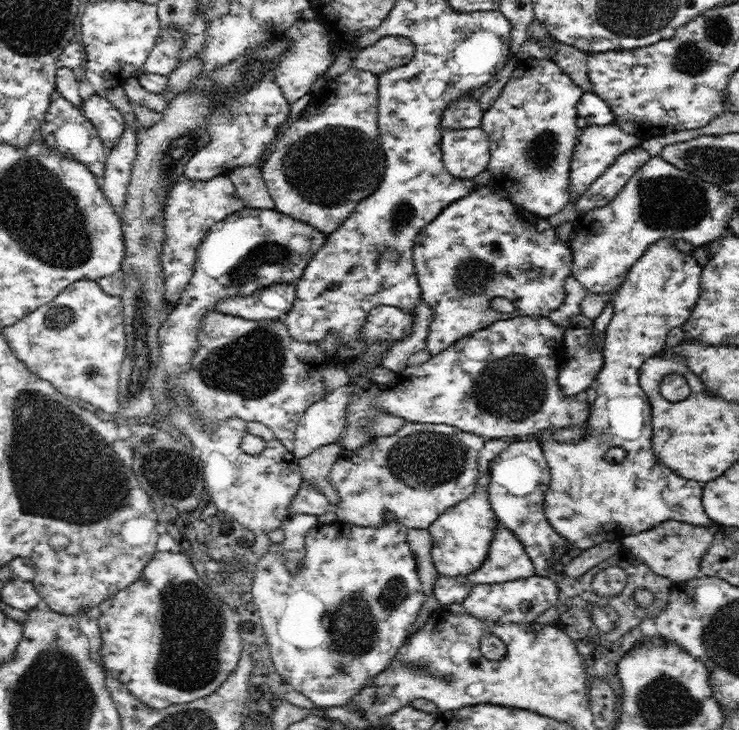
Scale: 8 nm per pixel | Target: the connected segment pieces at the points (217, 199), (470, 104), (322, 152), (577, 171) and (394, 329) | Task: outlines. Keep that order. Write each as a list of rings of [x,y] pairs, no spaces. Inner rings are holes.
[[[183,175],[174,186],[170,186],[164,202],[164,244],[161,255],[167,302],[176,303],[187,288],[195,271],[200,243],[210,233],[211,226],[243,208],[244,201],[237,195],[234,181],[228,175],[214,177],[205,183],[198,183]]]
[[[472,94],[448,103],[442,114],[443,129],[469,129],[481,126],[484,114],[480,102]]]
[[[350,68],[340,76],[328,79],[320,90],[313,92],[304,112],[284,130],[276,148],[261,166],[263,179],[277,212],[307,222],[316,230],[329,235],[356,210],[360,201],[376,192],[387,163],[377,120],[378,85],[377,74]]]
[[[613,123],[604,126],[588,124],[582,128],[570,162],[570,202],[576,203],[591,184],[616,160],[616,157],[640,144],[639,138],[624,132]]]
[[[378,305],[367,314],[366,324],[360,330],[364,341],[399,341],[406,338],[414,328],[414,313],[405,308]]]

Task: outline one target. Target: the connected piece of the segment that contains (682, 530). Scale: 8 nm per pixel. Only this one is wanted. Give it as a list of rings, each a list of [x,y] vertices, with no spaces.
[[[671,519],[640,534],[625,537],[620,540],[620,544],[634,557],[644,561],[644,565],[648,565],[654,573],[669,578],[674,583],[684,582],[700,576],[702,556],[712,546],[712,540],[717,536],[719,528],[718,524],[707,528]]]

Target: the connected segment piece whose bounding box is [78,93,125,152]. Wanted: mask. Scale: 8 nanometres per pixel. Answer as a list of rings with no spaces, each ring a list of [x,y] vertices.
[[[97,93],[82,100],[78,107],[83,108],[84,117],[97,128],[97,133],[109,152],[124,132],[125,121],[119,110],[108,97],[99,96]]]

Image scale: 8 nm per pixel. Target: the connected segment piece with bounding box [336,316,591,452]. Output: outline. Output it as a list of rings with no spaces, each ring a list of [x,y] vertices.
[[[519,316],[493,322],[476,332],[453,342],[441,353],[416,366],[407,366],[396,372],[389,385],[380,385],[380,394],[371,398],[364,387],[348,402],[348,420],[342,436],[336,443],[342,450],[352,452],[361,449],[372,436],[367,428],[371,416],[378,410],[400,416],[410,422],[430,425],[450,425],[477,434],[485,439],[528,438],[529,434],[541,435],[547,430],[584,426],[589,418],[591,405],[580,402],[576,395],[564,394],[558,377],[567,362],[564,333],[568,326],[554,324],[548,316]]]

